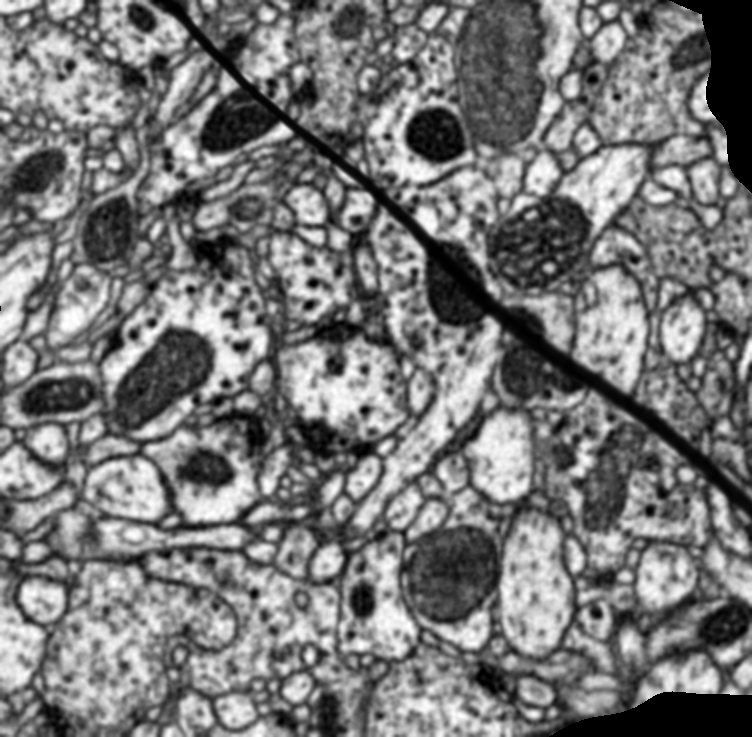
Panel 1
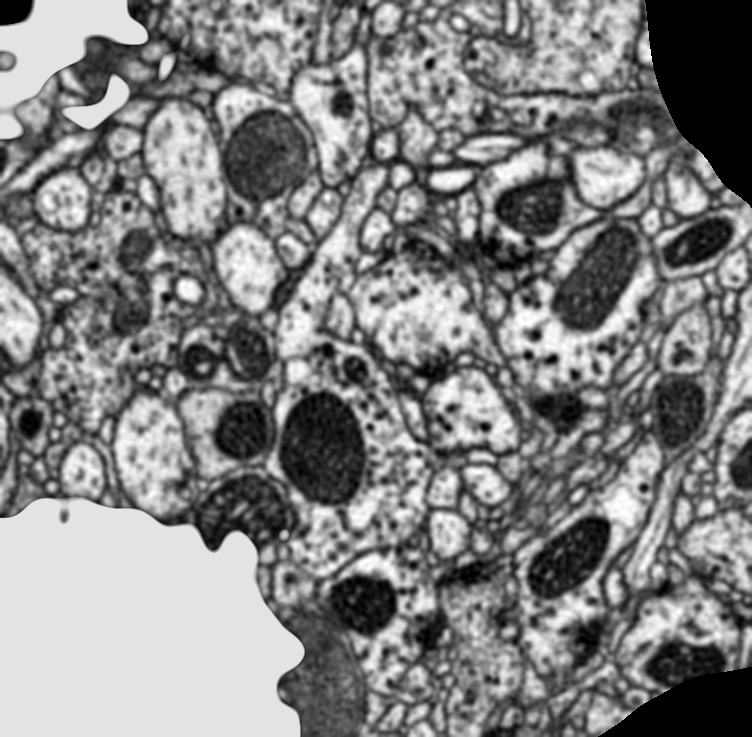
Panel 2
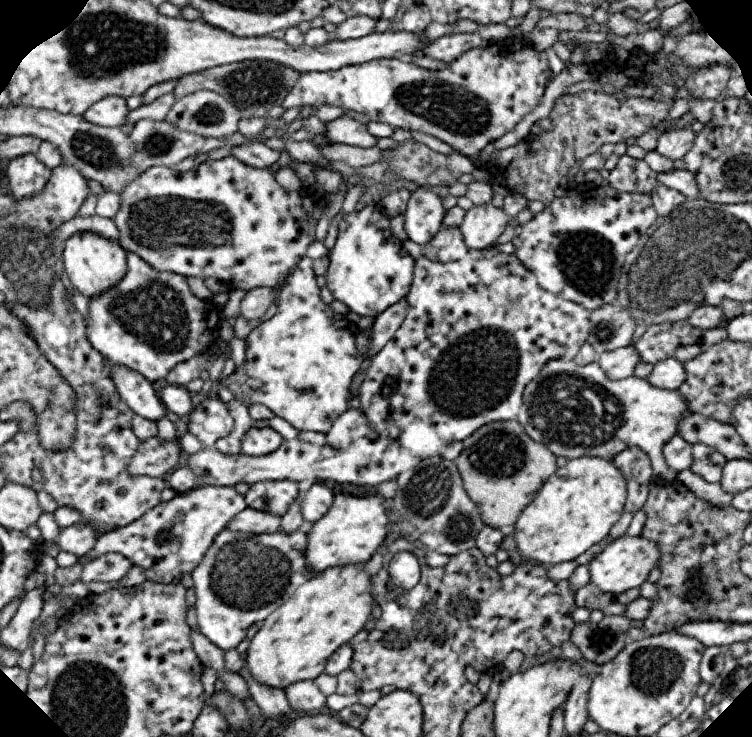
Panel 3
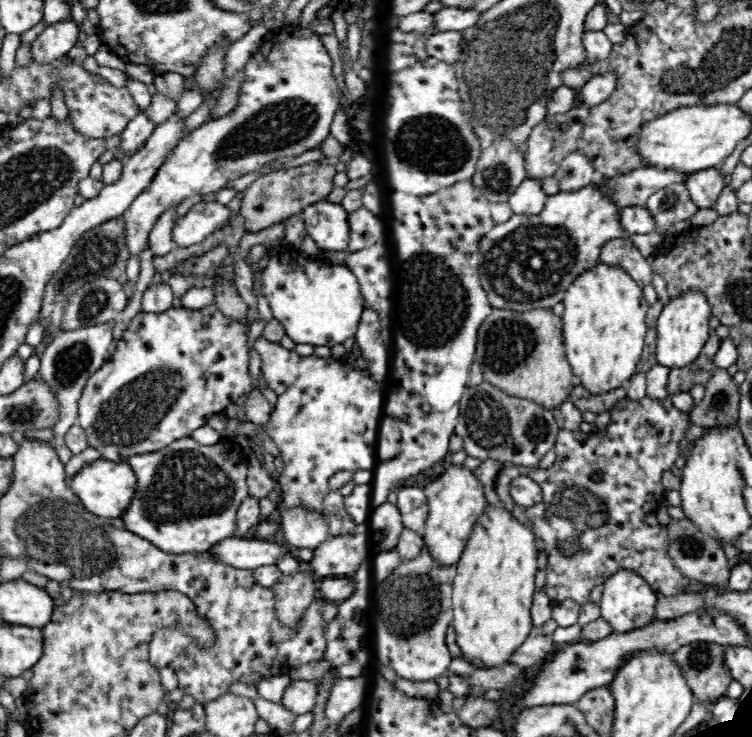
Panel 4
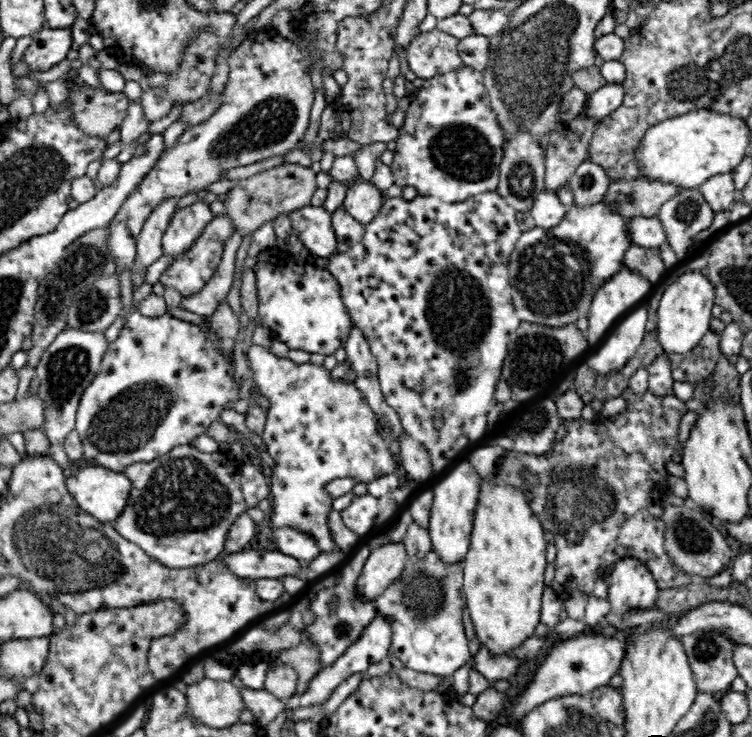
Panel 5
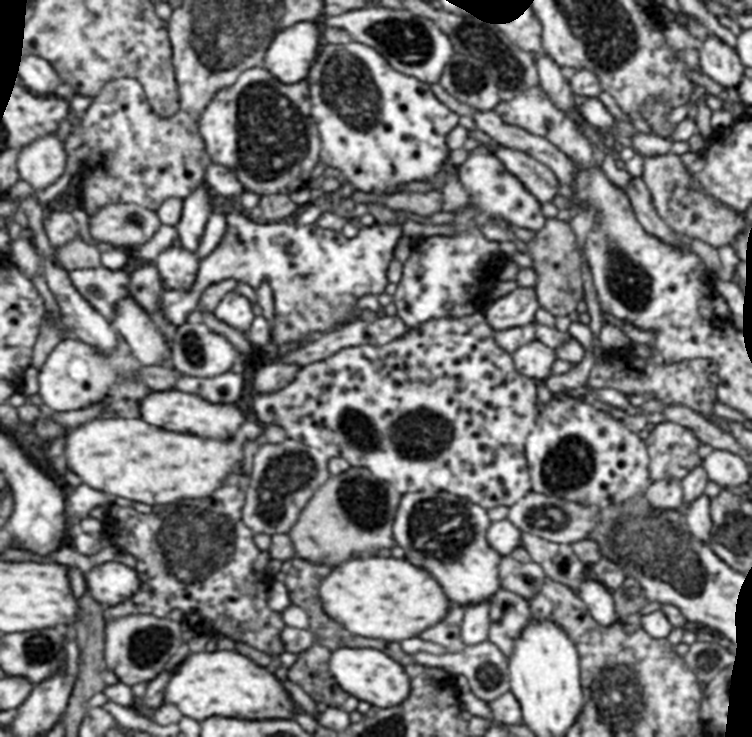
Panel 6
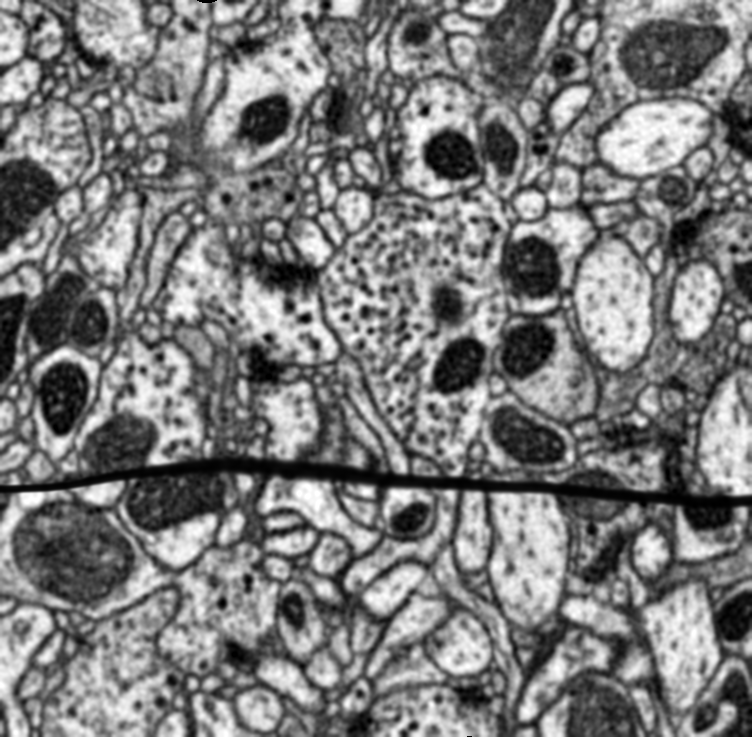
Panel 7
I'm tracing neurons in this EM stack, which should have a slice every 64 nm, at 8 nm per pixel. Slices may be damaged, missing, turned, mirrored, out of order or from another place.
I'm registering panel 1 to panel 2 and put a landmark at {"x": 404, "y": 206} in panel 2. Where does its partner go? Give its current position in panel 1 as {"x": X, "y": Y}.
{"x": 329, "y": 495}

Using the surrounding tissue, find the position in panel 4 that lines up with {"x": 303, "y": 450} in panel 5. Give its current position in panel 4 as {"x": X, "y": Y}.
{"x": 307, "y": 440}

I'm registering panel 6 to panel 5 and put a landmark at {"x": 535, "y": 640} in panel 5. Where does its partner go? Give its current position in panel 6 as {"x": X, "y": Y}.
{"x": 65, "y": 478}

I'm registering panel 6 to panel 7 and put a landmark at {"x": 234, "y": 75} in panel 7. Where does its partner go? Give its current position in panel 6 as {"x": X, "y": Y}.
{"x": 682, "y": 269}

